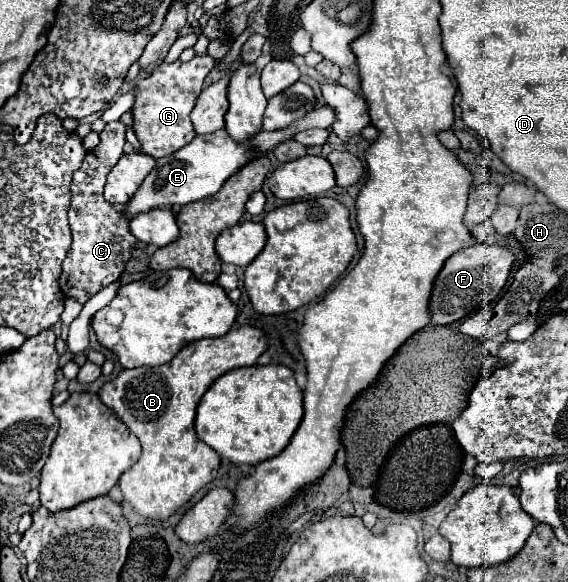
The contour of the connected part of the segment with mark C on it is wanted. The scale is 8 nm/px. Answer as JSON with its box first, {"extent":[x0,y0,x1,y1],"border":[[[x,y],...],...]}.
{"extent":[59,120,137,304],"border":[[[121,120],[107,122],[105,130],[101,132],[99,146],[93,148],[91,152],[95,158],[84,158],[81,168],[73,174],[73,182],[71,182],[73,200],[69,210],[73,244],[63,260],[63,274],[59,284],[65,296],[77,298],[77,302],[81,304],[85,304],[91,296],[95,296],[111,282],[119,280],[125,262],[129,260],[131,250],[137,244],[137,240],[129,232],[129,222],[121,218],[121,212],[117,212],[109,202],[103,200],[105,176],[121,158],[123,144],[125,144],[125,124]]]}

